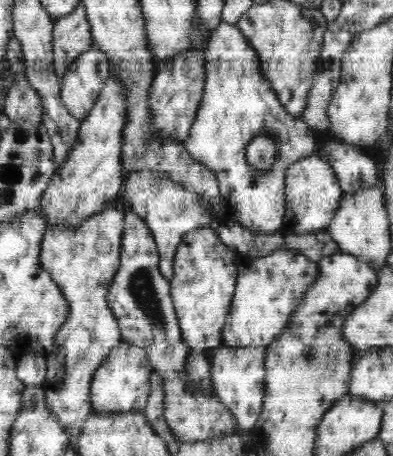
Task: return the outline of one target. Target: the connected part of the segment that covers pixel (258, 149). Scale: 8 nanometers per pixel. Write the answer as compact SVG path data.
M266 130L250 140L246 148L247 162L260 173L267 173L279 159L279 142Z

